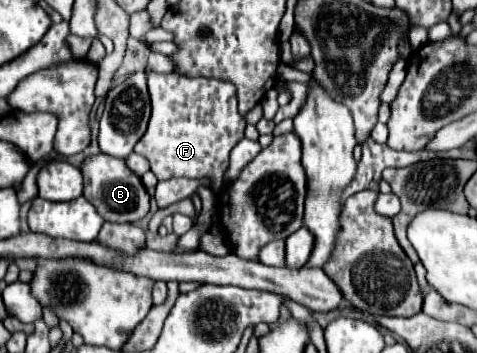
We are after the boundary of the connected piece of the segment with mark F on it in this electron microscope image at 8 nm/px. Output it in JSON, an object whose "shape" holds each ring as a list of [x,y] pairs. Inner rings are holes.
{"shape":[[[146,67],[146,77],[152,99],[152,117],[134,151],[150,161],[150,169],[160,181],[174,177],[212,177],[214,189],[218,189],[218,165],[222,163],[222,167],[226,165],[228,169],[230,152],[244,139],[246,119],[238,112],[236,87],[224,79],[186,77],[176,71],[164,75],[150,67]],[[226,119],[230,119],[230,127],[226,127]]]}

